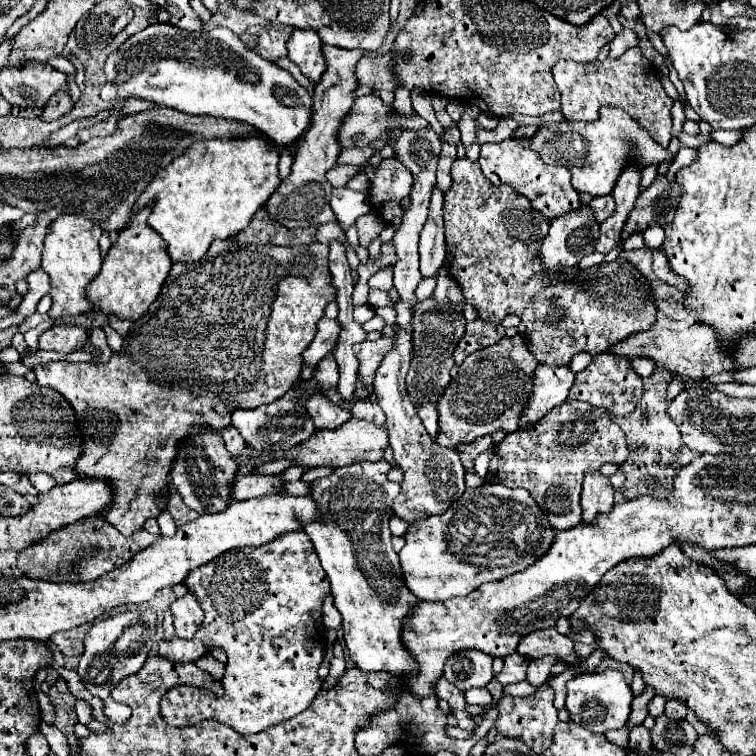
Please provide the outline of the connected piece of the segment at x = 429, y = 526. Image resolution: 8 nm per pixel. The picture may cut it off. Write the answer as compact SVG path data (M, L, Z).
M488 483L476 489L466 489L466 493L462 493L462 497L446 513L412 523L404 539L406 545L398 555L408 589L420 601L446 601L450 597L466 597L482 583L500 581L506 575L534 565L552 547L554 529L546 513L536 505L526 489L510 489Z

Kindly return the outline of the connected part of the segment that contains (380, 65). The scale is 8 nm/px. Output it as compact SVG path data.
M378 55L378 57L362 57L356 65L356 75L362 85L370 85L376 91L394 91L396 83L392 73L388 71L388 61L392 55Z

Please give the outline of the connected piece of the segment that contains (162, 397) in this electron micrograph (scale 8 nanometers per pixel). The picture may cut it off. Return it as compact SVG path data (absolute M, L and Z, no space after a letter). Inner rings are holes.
M234 239L226 241L214 241L212 249L208 251L208 257L200 259L198 263L184 265L184 263L174 263L156 301L150 305L150 309L144 315L146 323L134 321L130 331L124 337L122 349L112 353L108 363L92 365L92 363L68 363L68 361L56 361L56 363L46 363L46 365L36 365L36 381L42 387L50 387L58 391L74 409L76 423L80 433L84 433L82 441L82 453L76 459L76 471L80 477L94 477L94 479L104 479L106 483L112 485L112 501L106 507L100 517L116 527L124 537L130 537L134 531L142 529L144 521L150 517L158 517L160 511L166 509L168 497L170 497L170 469L176 461L178 455L178 445L180 441L192 437L194 433L202 431L204 427L210 429L226 429L230 427L230 415L236 409L256 409L264 403L272 403L280 397L284 397L300 379L302 371L302 351L312 343L316 331L318 331L318 321L324 315L324 307L336 297L336 287L332 285L332 275L328 271L328 245L324 243L310 243L310 245L292 245L292 247L278 247L278 245L240 245Z

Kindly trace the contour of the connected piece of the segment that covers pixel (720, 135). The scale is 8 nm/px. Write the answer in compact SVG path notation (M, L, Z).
M714 129L714 139L724 145L736 145L742 139L742 131L722 131Z

